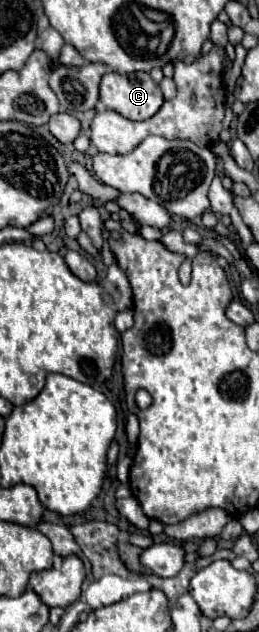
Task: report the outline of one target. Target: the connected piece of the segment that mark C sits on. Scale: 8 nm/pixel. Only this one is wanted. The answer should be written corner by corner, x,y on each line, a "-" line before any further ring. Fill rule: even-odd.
105,73
101,79
101,103
131,121
145,121
153,117
161,105
163,95
149,73

